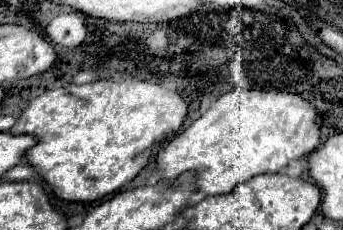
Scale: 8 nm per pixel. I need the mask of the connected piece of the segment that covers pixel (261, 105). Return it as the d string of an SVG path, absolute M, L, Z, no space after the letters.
M233 87L207 113L159 149L157 173L171 183L181 173L191 171L195 175L195 191L205 195L229 193L235 185L255 175L277 173L291 159L307 157L319 145L317 119L317 109L295 93Z

